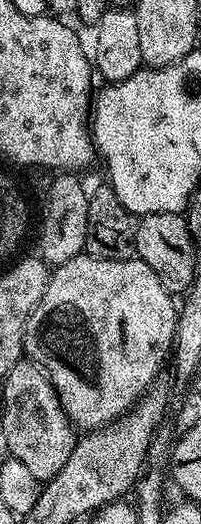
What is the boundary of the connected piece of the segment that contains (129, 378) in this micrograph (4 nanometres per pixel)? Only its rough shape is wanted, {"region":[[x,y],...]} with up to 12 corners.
{"region":[[141,258],[50,273],[23,354],[74,427],[128,414],[173,349]]}

